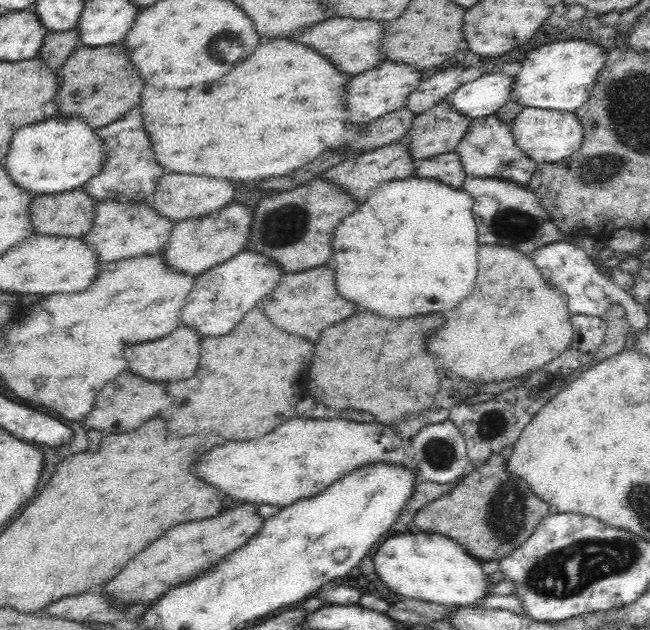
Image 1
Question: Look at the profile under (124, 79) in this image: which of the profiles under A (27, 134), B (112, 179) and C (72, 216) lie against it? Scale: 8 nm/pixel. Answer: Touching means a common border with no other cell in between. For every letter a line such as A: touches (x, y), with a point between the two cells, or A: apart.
A: touches (79, 117)
B: touches (118, 118)
C: apart

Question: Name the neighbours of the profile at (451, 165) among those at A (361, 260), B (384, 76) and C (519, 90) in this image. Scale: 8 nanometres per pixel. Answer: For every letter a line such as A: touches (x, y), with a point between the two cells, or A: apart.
A: touches (439, 181)
B: apart
C: apart

